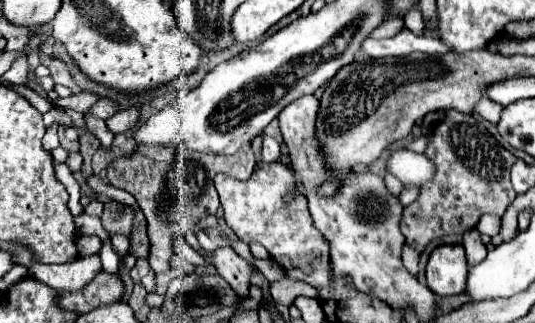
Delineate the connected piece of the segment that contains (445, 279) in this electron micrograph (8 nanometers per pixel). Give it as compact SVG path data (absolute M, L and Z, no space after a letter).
M462 244L434 248L426 266L426 284L440 296L462 294L466 288L466 254Z

